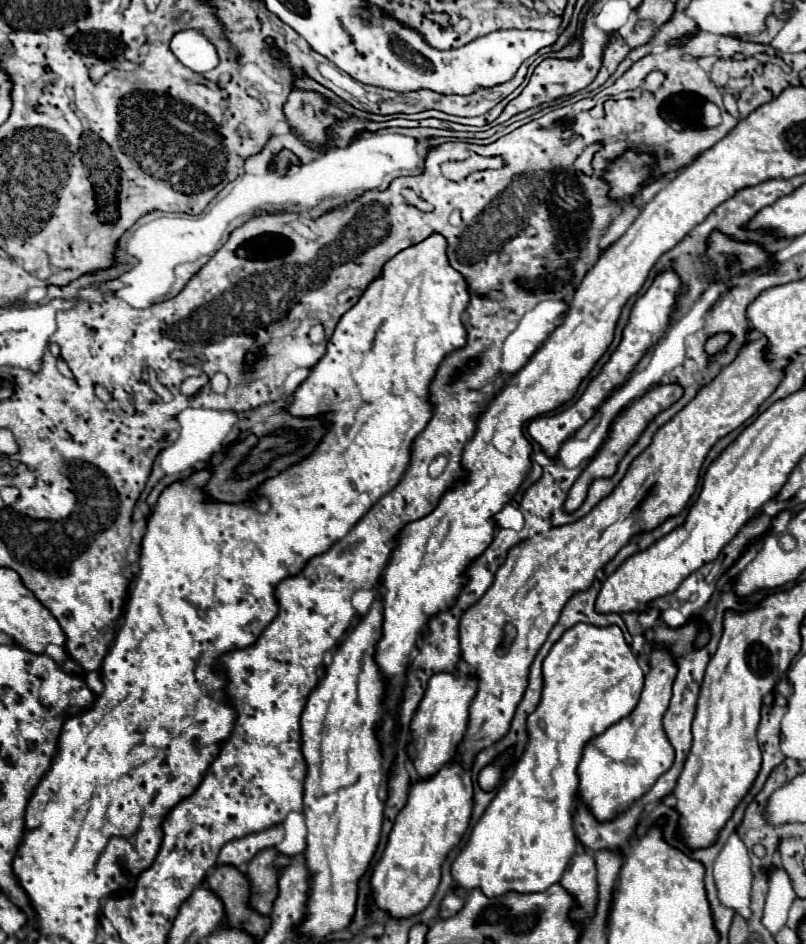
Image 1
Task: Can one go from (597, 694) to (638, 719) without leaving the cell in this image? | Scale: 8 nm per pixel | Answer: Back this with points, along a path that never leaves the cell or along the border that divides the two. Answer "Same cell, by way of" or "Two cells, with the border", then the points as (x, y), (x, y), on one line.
Two cells, with the border (583, 750), (585, 744), (591, 741), (591, 738), (603, 734), (609, 726), (620, 722), (635, 709), (644, 688), (646, 670)

